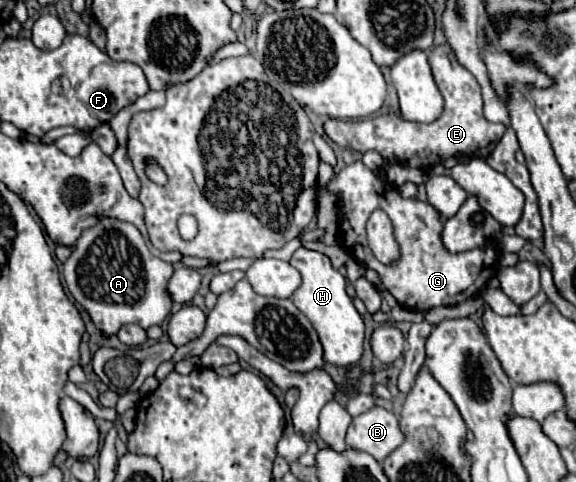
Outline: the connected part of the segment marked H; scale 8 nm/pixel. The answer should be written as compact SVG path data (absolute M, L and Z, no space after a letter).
M306 247L294 251L290 265L296 267L302 275L302 285L292 295L292 301L316 329L320 343L324 347L324 361L338 367L356 365L362 357L362 347L364 347L364 323L352 299L346 293L344 275L340 275L340 271L332 267L330 259L324 253Z

